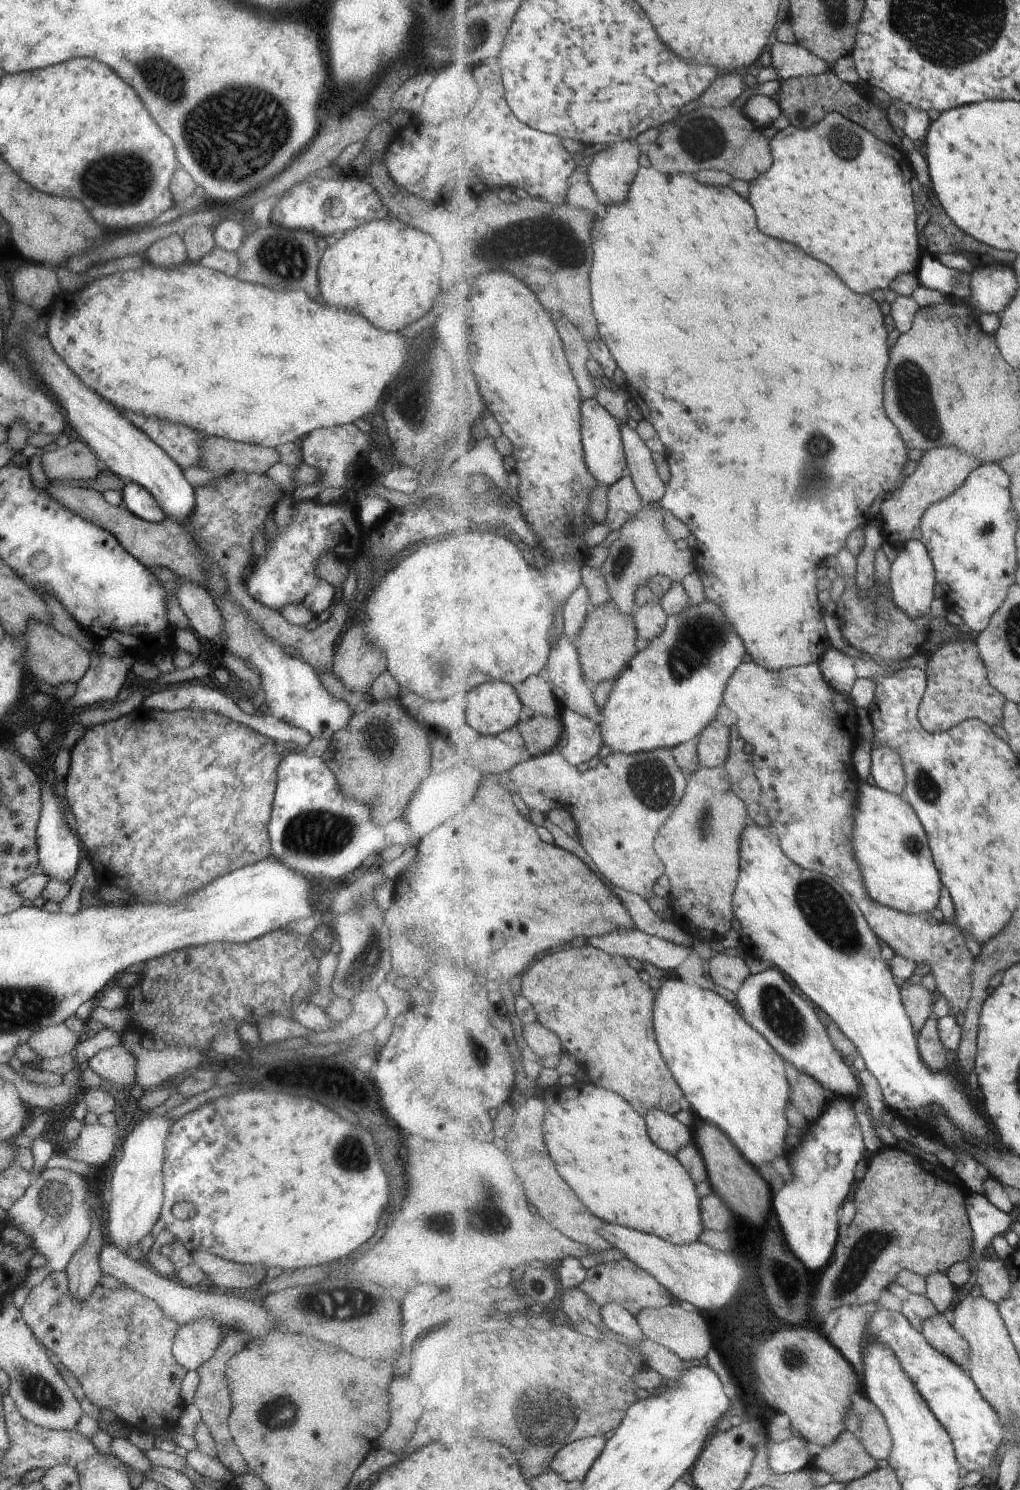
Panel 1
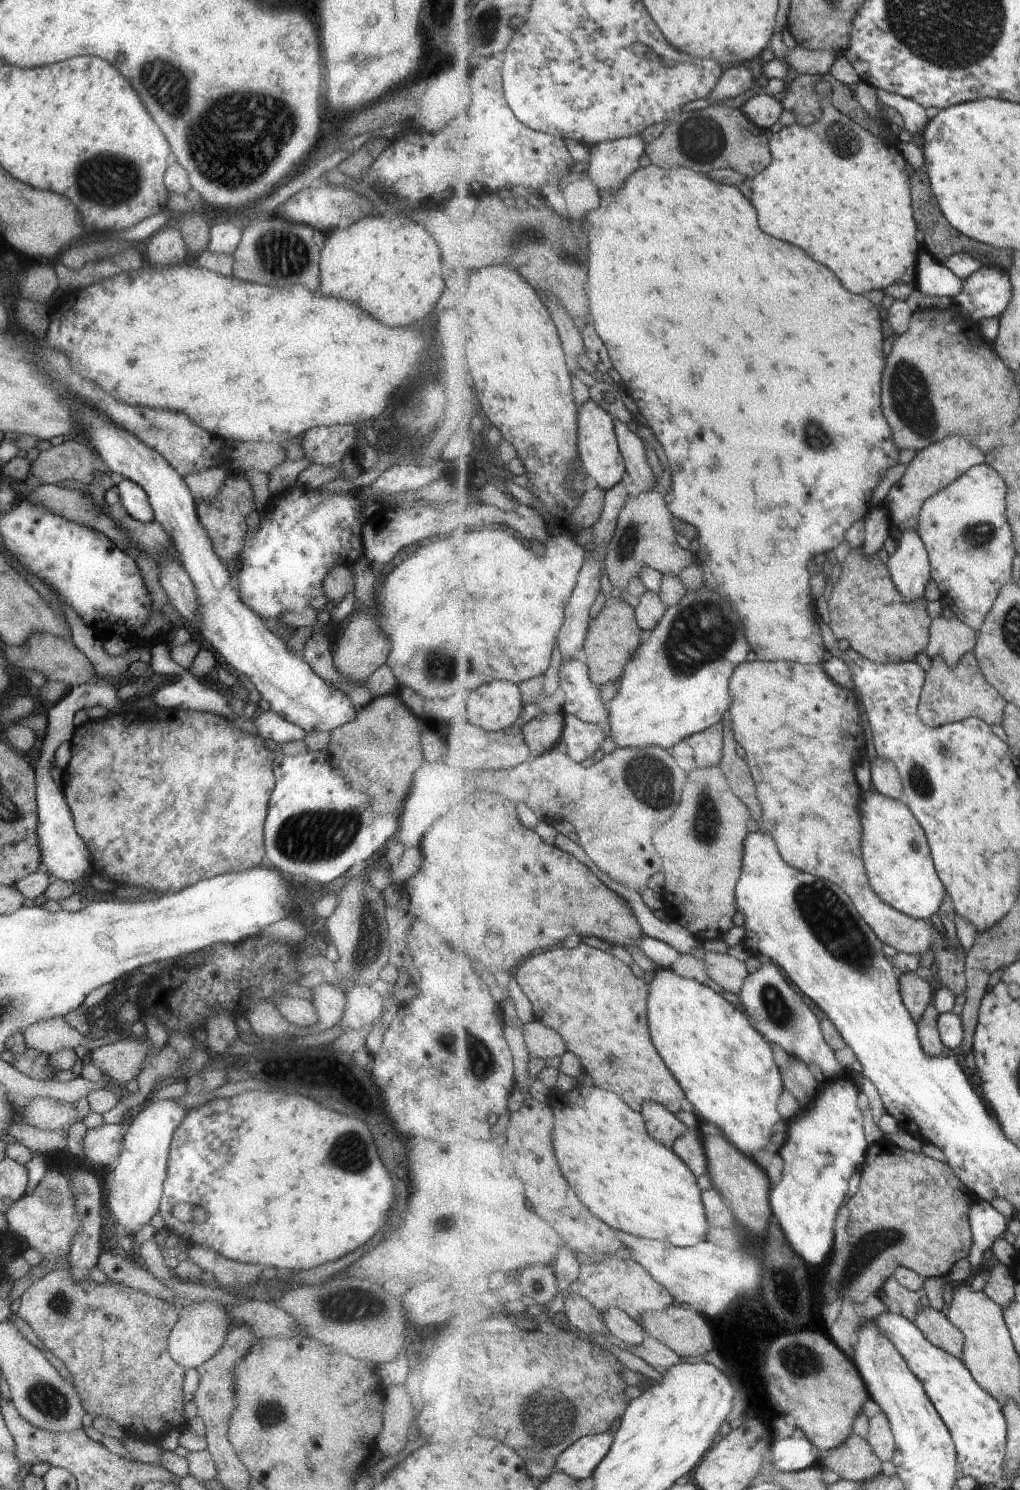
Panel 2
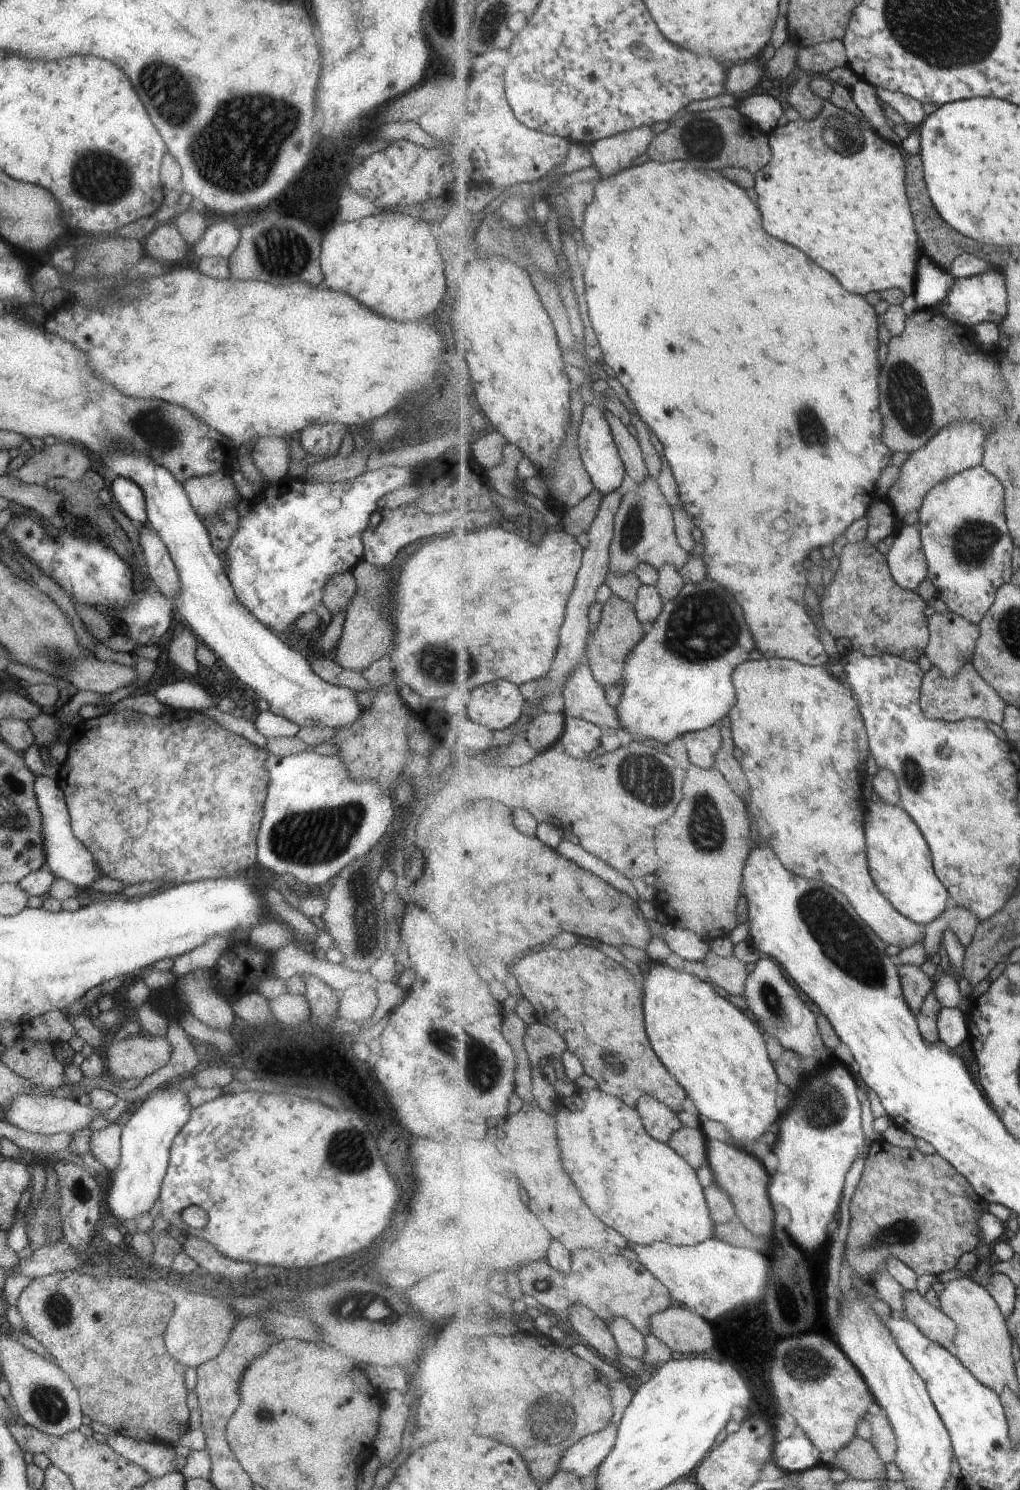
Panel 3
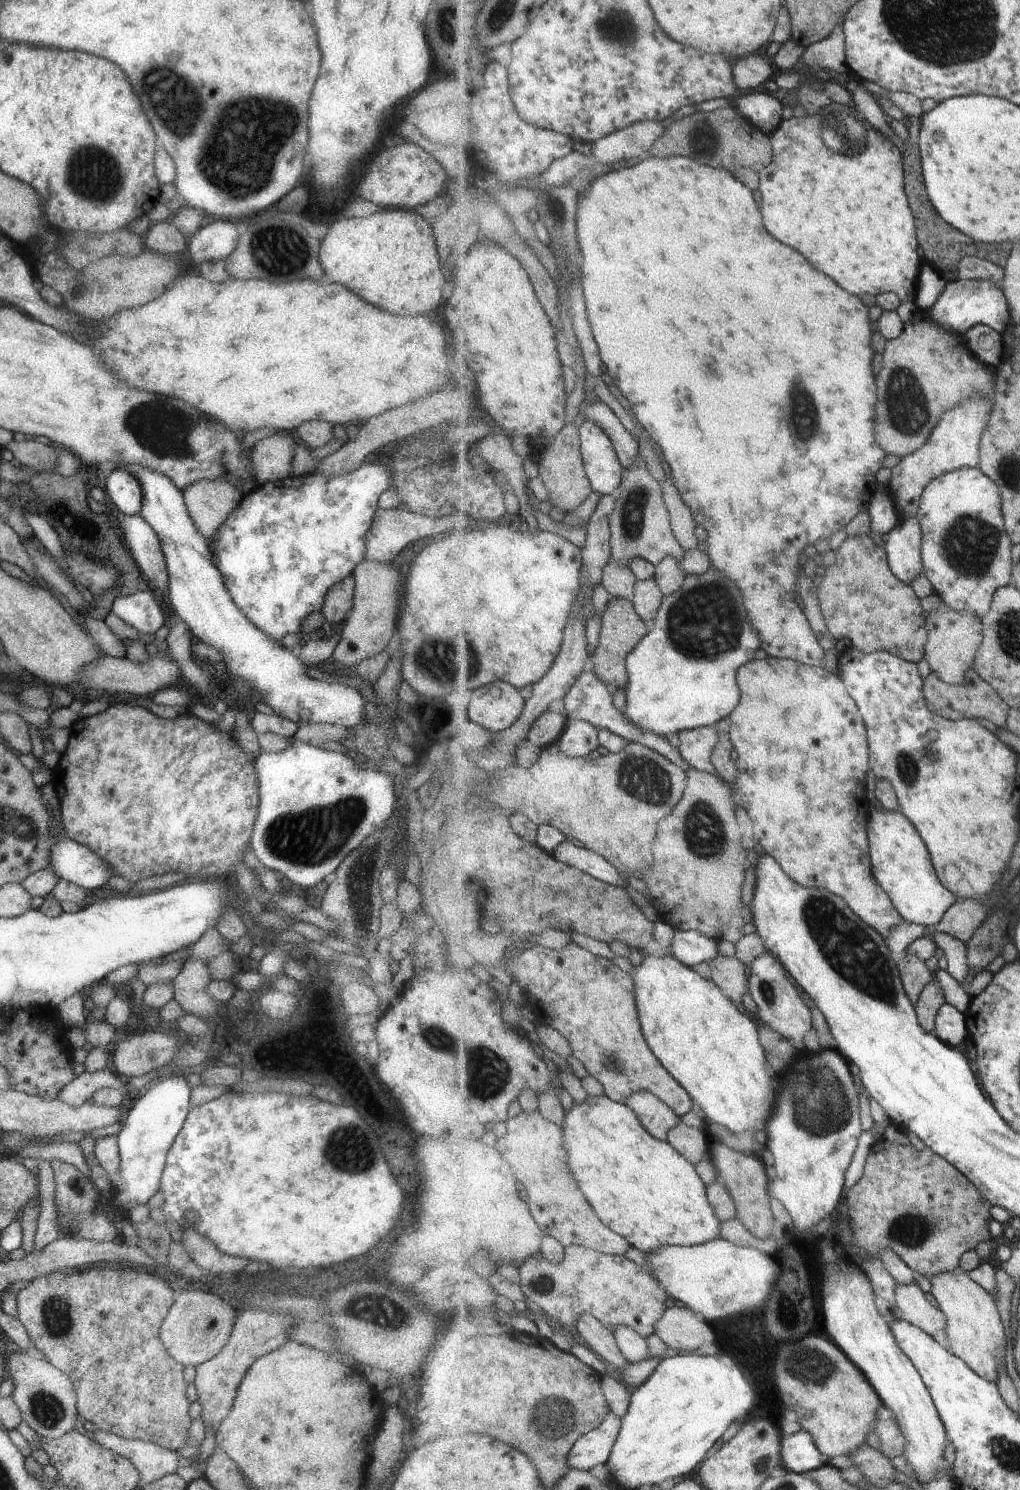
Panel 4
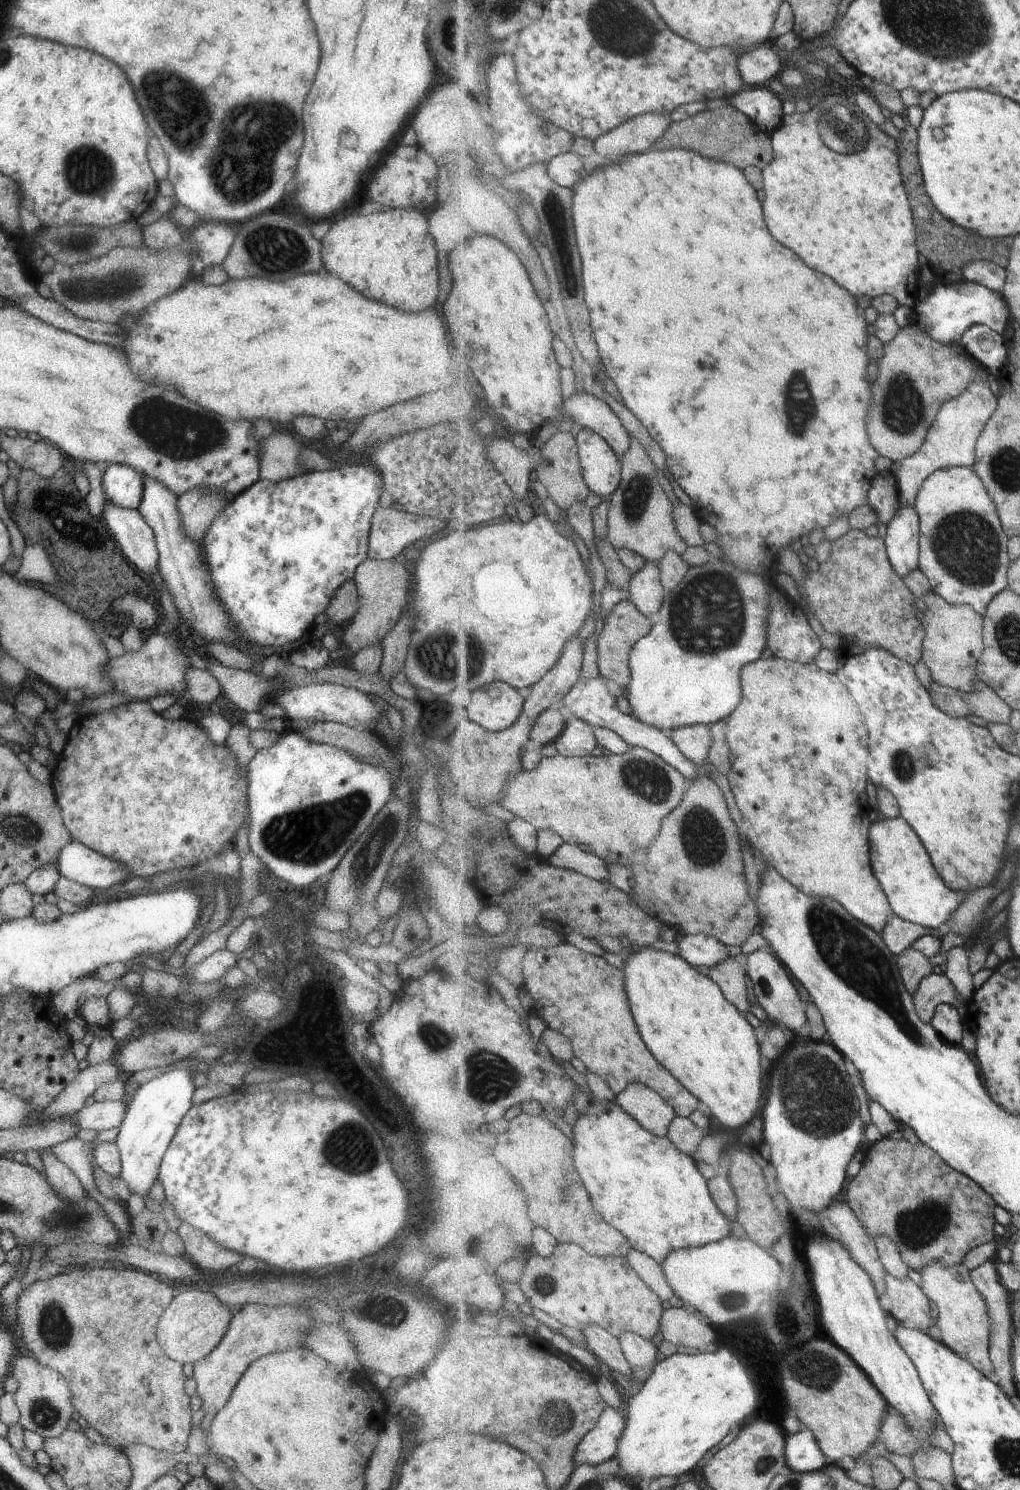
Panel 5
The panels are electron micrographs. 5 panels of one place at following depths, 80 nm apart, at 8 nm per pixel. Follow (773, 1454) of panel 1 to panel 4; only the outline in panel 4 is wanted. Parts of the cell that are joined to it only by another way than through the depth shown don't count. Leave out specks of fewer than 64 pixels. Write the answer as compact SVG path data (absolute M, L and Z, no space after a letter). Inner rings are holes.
M805 1430L783 1437L783 1462L788 1471L806 1473L829 1465L829 1459L817 1448L811 1434Z

